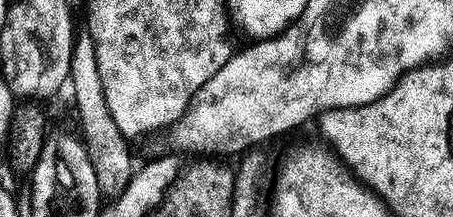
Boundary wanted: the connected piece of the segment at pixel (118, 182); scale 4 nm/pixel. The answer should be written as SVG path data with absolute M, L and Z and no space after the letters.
M75 37L69 85L74 86L74 102L78 105L79 116L82 117L81 125L83 127L92 125L96 129L96 134L84 138L84 142L89 147L90 158L94 161L95 172L99 176L99 188L107 199L117 200L128 188L136 171L134 158L130 155L131 143L121 134L112 112L109 111L103 81L100 80L99 65L86 66L86 70L82 70L82 66L78 66L78 54L86 54L86 50L82 50L82 42Z

